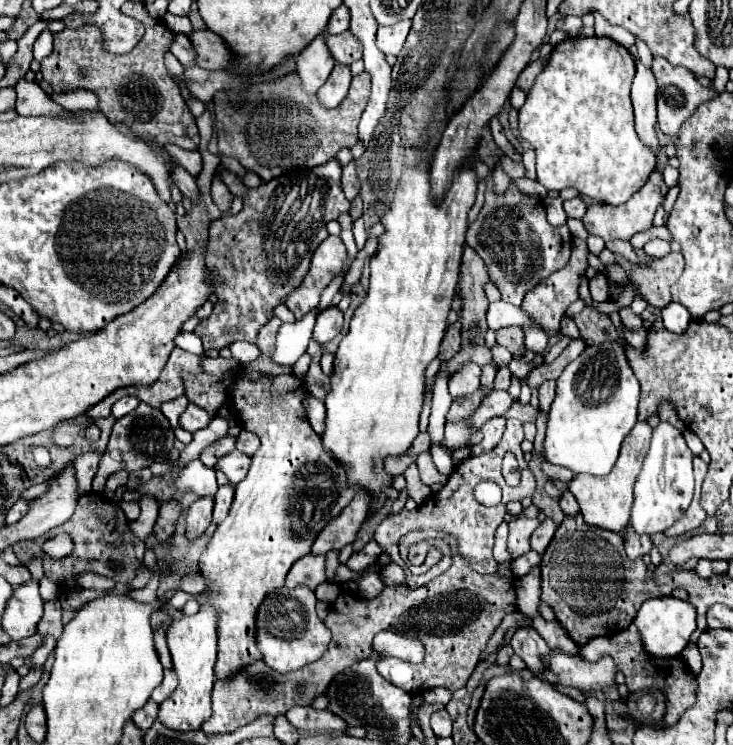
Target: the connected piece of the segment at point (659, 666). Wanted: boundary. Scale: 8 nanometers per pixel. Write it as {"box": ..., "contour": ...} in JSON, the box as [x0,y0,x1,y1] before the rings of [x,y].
{"box":[580,623,698,729],"contour":[[[634,623],[630,627],[626,627],[624,631],[616,633],[616,635],[590,639],[586,645],[580,647],[580,655],[586,661],[592,661],[592,663],[596,663],[604,655],[610,655],[614,659],[618,671],[622,671],[624,677],[626,677],[628,693],[636,693],[636,691],[642,691],[642,689],[658,689],[658,691],[662,691],[664,697],[666,697],[666,711],[662,715],[662,723],[658,723],[656,729],[672,727],[674,723],[678,723],[682,713],[686,713],[696,703],[698,685],[696,685],[696,677],[690,673],[688,665],[680,657],[658,659],[658,657],[646,655],[646,649],[642,645],[642,637],[640,637],[640,633],[638,633]]]}

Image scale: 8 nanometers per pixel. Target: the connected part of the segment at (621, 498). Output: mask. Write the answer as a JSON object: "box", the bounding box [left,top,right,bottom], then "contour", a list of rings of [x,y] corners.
{"box":[568,423,652,533],"contour":[[[638,423],[630,431],[630,435],[624,439],[620,457],[610,475],[606,475],[606,477],[576,475],[576,479],[568,485],[568,489],[572,491],[572,495],[576,497],[576,501],[580,505],[580,513],[588,525],[608,529],[614,533],[620,533],[626,527],[626,523],[630,519],[630,507],[632,507],[632,489],[634,489],[636,477],[640,473],[648,447],[650,447],[650,437],[652,437],[652,427],[648,423]]]}

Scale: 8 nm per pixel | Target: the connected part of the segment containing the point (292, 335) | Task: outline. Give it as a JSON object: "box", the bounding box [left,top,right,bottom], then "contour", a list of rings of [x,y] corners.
{"box":[270,310,319,367],"contour":[[[312,310],[312,313],[306,313],[301,320],[282,324],[278,329],[274,353],[270,355],[274,363],[292,367],[306,353],[306,347],[312,339],[316,315],[319,313]]]}

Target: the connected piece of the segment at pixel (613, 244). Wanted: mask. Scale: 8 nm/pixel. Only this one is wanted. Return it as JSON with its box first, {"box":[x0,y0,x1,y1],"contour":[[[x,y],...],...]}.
{"box":[605,240,646,264],"contour":[[[614,240],[605,244],[606,248],[613,253],[620,253],[626,259],[635,264],[645,264],[646,261],[639,259],[629,241]]]}

